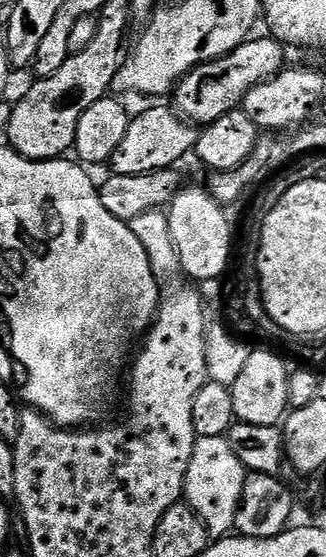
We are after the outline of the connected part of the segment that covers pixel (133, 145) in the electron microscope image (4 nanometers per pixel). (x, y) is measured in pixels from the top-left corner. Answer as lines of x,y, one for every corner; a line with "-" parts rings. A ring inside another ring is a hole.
150,106
143,114
134,114
129,119
127,135
108,161
113,173
120,176
140,176
153,170
168,170
177,167
177,162
193,151
198,130
183,121
177,109
167,106

